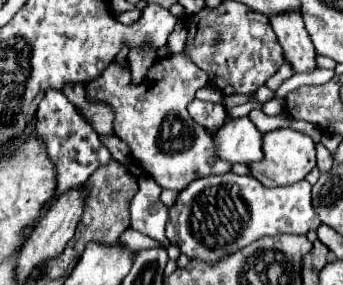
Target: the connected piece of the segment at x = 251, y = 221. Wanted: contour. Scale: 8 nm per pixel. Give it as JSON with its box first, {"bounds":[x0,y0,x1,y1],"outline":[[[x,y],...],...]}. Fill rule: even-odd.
{"bounds":[174,172,320,264],"outline":[[[234,172],[192,180],[178,194],[178,198],[174,202],[174,204],[186,204],[180,208],[180,214],[176,220],[176,246],[190,260],[202,260],[202,262],[206,260],[210,264],[216,264],[216,260],[242,250],[244,246],[252,244],[254,240],[258,240],[262,236],[272,236],[272,234],[302,234],[302,236],[306,236],[310,230],[316,230],[320,226],[320,220],[312,208],[310,190],[312,190],[312,186],[306,180],[300,180],[290,186],[266,188],[254,176],[238,176]]]}

